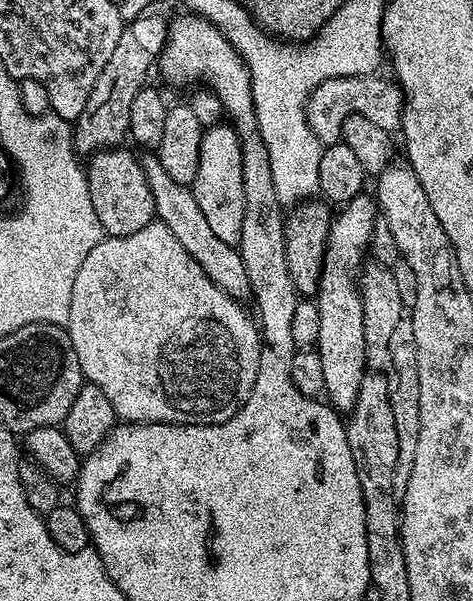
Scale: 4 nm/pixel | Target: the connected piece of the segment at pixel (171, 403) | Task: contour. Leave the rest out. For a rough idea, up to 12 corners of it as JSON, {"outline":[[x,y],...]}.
{"outline":[[158,221],[90,249],[66,330],[125,423],[221,423],[262,344]]}

